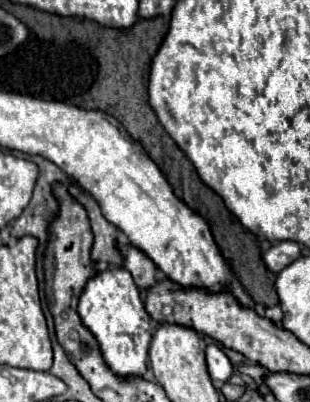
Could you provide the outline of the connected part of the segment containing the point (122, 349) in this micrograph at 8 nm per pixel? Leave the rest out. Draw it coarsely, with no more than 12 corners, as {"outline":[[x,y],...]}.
{"outline":[[126,269],[92,277],[78,315],[116,377],[146,373],[154,323]]}

